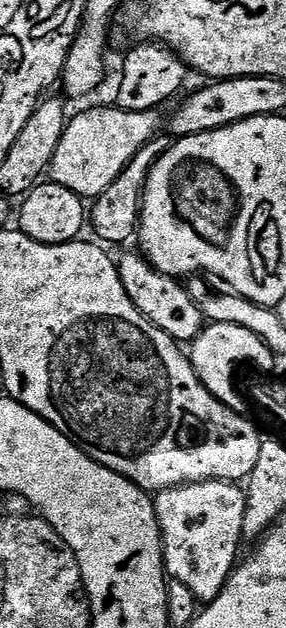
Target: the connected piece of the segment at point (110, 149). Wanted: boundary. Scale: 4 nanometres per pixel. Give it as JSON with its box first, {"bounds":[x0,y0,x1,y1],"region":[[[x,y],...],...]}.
{"bounds":[49,105,160,201],"region":[[[117,105],[91,107],[80,115],[72,114],[68,118],[67,128],[63,130],[61,145],[57,145],[57,153],[53,153],[53,161],[49,168],[50,182],[77,193],[84,201],[98,199],[101,193],[105,193],[105,189],[109,189],[109,185],[113,185],[113,181],[117,181],[117,177],[121,177],[121,169],[125,169],[125,165],[129,165],[129,161],[137,157],[139,150],[160,134],[159,114],[158,110],[126,111]]]}

